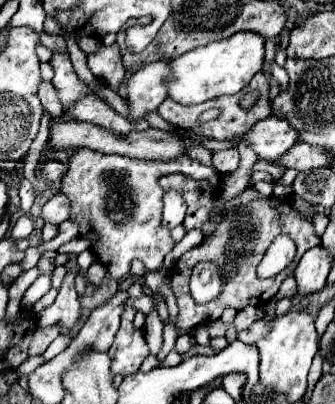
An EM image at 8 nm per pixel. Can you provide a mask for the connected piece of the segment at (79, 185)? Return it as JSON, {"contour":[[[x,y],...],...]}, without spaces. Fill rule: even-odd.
{"contour":[[[90,149],[74,151],[68,159],[68,173],[62,177],[58,191],[70,197],[72,219],[80,223],[80,235],[92,243],[90,249],[100,261],[108,263],[112,279],[126,277],[130,273],[130,263],[136,259],[148,263],[148,271],[160,270],[164,267],[166,253],[170,253],[176,243],[172,241],[170,231],[160,225],[164,189],[158,185],[158,179],[170,173],[182,173],[215,185],[215,181],[220,181],[220,173],[186,155],[170,161],[128,159],[128,167],[118,167],[114,163],[120,163],[120,159]]]}

